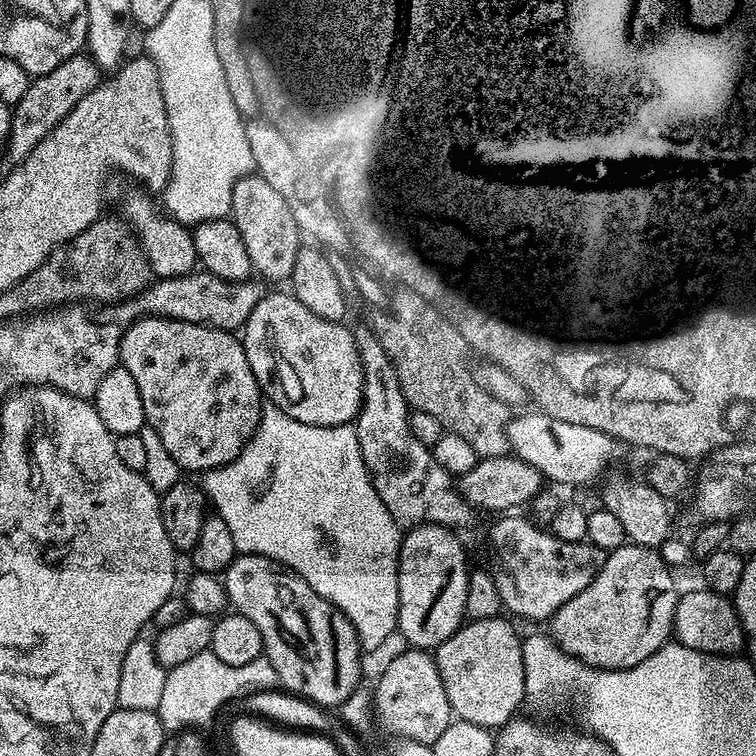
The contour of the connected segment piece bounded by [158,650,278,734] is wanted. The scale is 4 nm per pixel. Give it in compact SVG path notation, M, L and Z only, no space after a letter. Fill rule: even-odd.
M209 650L190 658L190 662L182 662L182 666L168 669L168 677L166 678L166 686L162 689L162 702L158 709L158 715L164 729L169 733L176 734L189 726L196 726L192 724L206 723L223 704L228 704L231 700L243 701L245 697L255 692L275 689L277 684L276 671L272 669L266 657L260 656L254 662L246 662L246 666L226 666L226 662L222 662Z

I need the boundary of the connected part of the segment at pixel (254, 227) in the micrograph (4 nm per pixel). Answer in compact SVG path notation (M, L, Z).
M258 174L244 176L232 190L230 219L238 226L238 234L242 234L246 254L250 254L253 273L264 282L291 281L294 262L302 247L302 233L282 194L278 194L278 190L274 190L274 186L270 186L270 182Z

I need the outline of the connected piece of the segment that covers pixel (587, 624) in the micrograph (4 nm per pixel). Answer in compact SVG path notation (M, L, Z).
M626 542L620 548L612 549L607 553L602 568L593 581L552 615L552 639L566 654L605 672L633 668L638 666L638 662L646 662L650 654L657 652L674 636L674 614L682 592L681 589L676 589L676 580L672 575L673 569L655 548Z

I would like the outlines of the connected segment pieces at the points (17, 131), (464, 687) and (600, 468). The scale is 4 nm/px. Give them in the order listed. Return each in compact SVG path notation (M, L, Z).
M87 54L66 58L66 62L62 62L62 66L54 66L50 74L35 77L29 83L26 94L22 94L20 101L12 108L6 149L11 163L21 164L30 150L34 150L34 146L38 146L38 142L42 142L42 138L46 138L46 134L50 134L50 130L54 130L54 126L58 126L58 122L62 122L62 118L66 118L66 114L70 114L70 110L74 110L74 106L78 106L78 102L82 102L82 98L86 98L86 94L90 94L90 90L97 88L101 82L101 69L92 63L91 56Z
M498 615L494 618L468 620L434 650L438 674L442 678L442 686L446 686L446 698L450 698L453 717L489 730L503 728L519 713L516 711L519 710L520 703L523 705L526 700L526 670L522 662L524 641L515 632L513 621L504 619L503 615Z
M539 410L531 411L525 416L513 415L509 419L508 447L511 455L541 472L545 481L552 483L553 480L556 484L592 484L605 475L604 467L614 463L616 455L622 451L620 441L607 436L602 430L574 426L574 422L562 422Z

